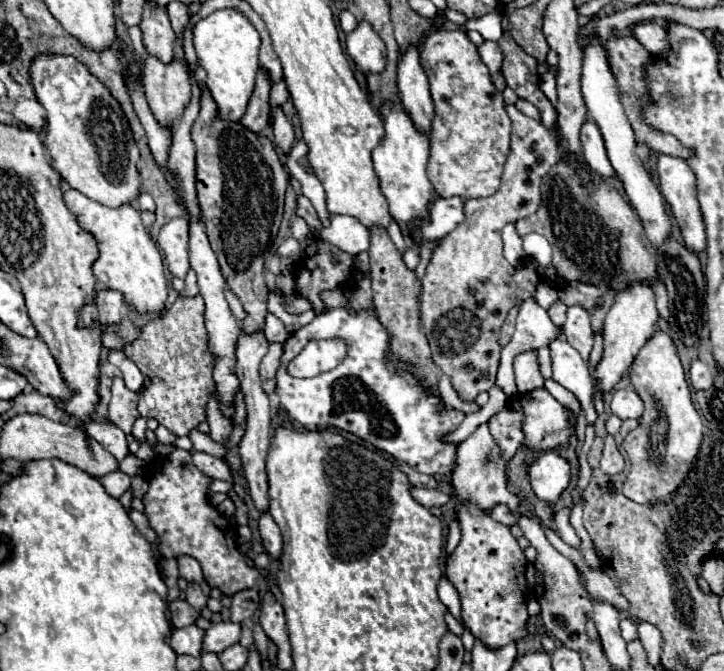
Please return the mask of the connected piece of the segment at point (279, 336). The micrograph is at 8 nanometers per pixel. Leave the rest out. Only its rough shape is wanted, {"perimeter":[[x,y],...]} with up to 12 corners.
{"perimeter":[[273,314],[265,318],[265,338],[269,342],[285,342],[289,332]]}

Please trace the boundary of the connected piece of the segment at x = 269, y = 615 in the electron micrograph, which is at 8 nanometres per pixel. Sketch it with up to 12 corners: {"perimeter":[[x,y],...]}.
{"perimeter":[[267,592],[259,622],[279,654],[291,654],[283,606]]}

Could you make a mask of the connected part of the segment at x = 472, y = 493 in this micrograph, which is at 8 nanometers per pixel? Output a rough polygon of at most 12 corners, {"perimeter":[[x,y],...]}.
{"perimeter":[[489,426],[457,450],[455,516],[473,502],[489,512],[499,502],[521,514],[507,488]]}

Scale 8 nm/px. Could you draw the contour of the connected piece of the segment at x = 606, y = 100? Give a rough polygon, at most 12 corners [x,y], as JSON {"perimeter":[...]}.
{"perimeter":[[599,40],[583,50],[587,116],[653,246],[671,234]]}

